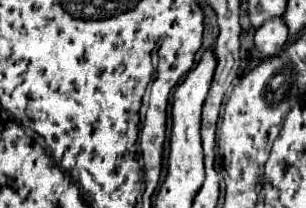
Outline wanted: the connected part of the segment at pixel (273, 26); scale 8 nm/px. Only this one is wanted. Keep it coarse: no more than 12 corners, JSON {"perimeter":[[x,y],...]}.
{"perimeter":[[281,17],[255,31],[255,49],[267,57],[287,43]]}

